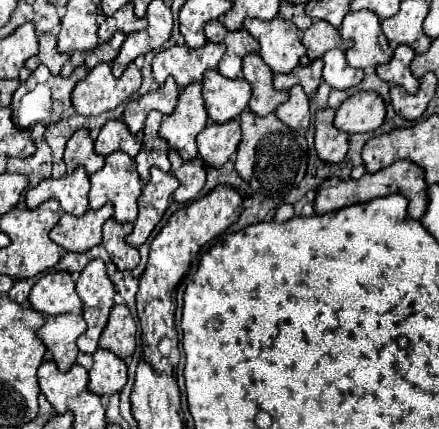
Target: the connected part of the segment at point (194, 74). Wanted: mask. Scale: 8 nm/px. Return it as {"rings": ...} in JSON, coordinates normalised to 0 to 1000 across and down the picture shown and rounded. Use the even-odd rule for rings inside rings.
{"rings":[[[474,96],[456,114],[437,114],[428,105],[392,105],[364,119],[351,133],[346,170],[360,193],[374,193],[383,175],[392,175],[410,207],[419,207],[437,189],[460,189],[465,166],[492,161],[515,110],[506,100]]]}

